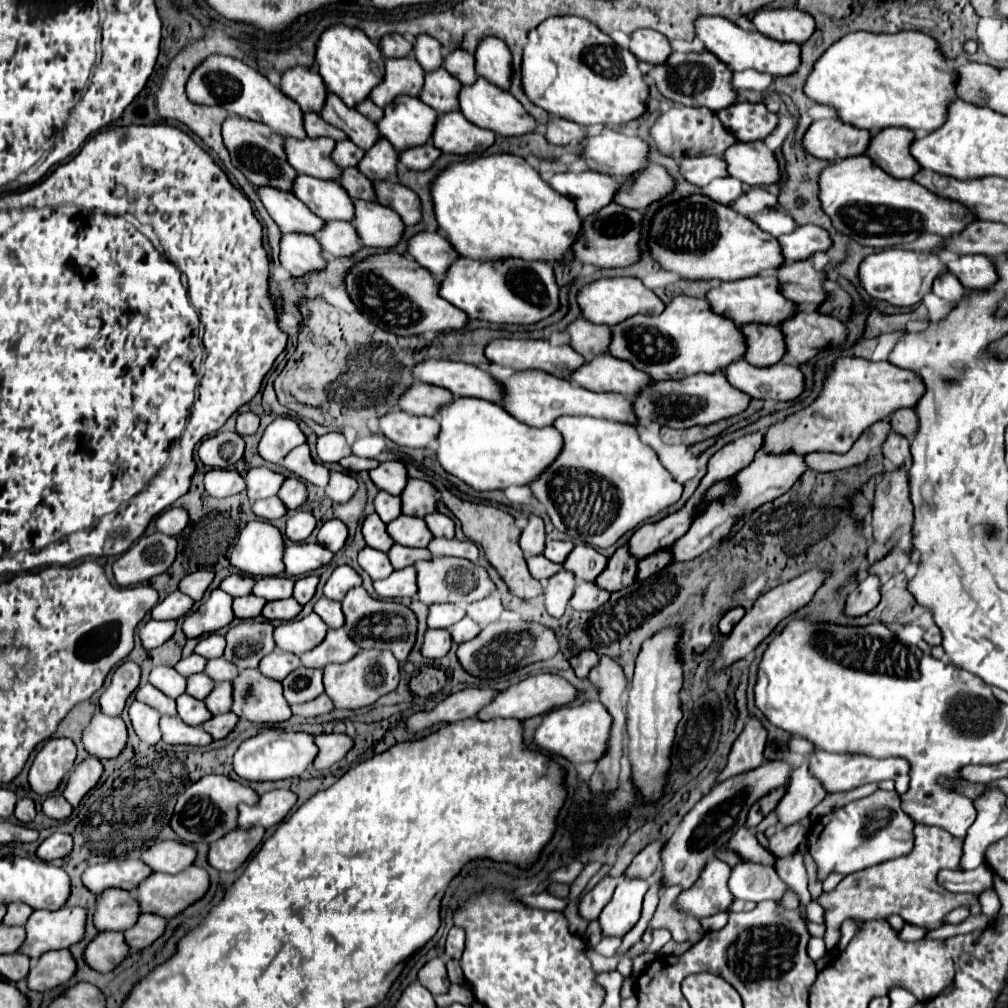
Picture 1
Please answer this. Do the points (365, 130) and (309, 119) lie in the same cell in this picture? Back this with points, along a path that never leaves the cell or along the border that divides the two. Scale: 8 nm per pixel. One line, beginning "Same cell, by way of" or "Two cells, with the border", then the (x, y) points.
Two cells, with the border (319, 113), (321, 119), (324, 119), (326, 122), (332, 124), (332, 126), (339, 128), (341, 131), (344, 131), (345, 135), (347, 136), (347, 139)

